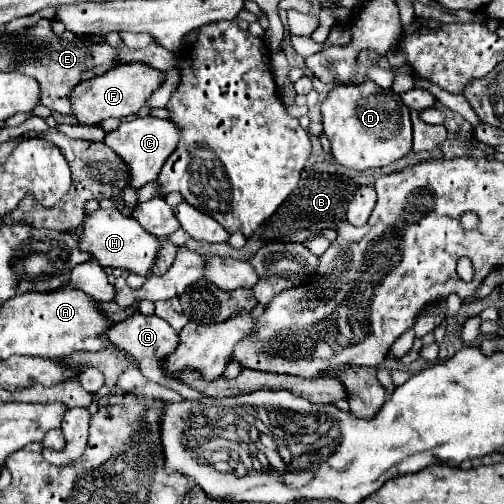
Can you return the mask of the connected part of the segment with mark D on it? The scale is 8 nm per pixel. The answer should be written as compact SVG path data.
M373 81L347 83L329 91L321 105L323 129L331 143L331 155L347 169L365 171L391 165L411 151L409 107L393 89L381 89Z

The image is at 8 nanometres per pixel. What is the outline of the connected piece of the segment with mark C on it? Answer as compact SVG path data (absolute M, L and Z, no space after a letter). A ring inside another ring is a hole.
M153 117L121 121L119 129L107 133L103 139L103 143L111 147L119 155L119 159L123 159L123 163L127 163L131 189L139 189L149 181L157 179L157 173L161 171L171 151L177 147L177 141L179 141L179 127L167 119L153 119Z

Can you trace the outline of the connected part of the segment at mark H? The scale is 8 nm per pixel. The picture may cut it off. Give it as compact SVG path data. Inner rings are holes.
M97 209L93 213L87 213L83 219L83 233L73 235L79 239L79 247L93 255L101 267L119 267L137 275L147 275L159 247L159 239L155 235L147 233L135 219L123 217L115 209Z

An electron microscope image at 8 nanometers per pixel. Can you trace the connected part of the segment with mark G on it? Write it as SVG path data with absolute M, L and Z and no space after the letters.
M133 313L131 317L127 317L125 321L113 325L113 327L107 331L107 339L109 339L115 347L119 347L121 351L127 351L129 355L135 355L135 359L138 361L138 368L144 376L151 379L153 378L153 381L156 383L177 391L183 399L201 401L203 397L199 395L199 391L193 391L193 387L187 387L185 383L179 383L177 380L163 376L160 370L159 359L165 359L167 355L171 355L171 351L175 351L175 347L177 347L177 337L179 337L179 333L177 333L169 323L165 323L163 319L159 319L159 317L155 317L155 315L145 317L145 315L141 315L141 313Z

